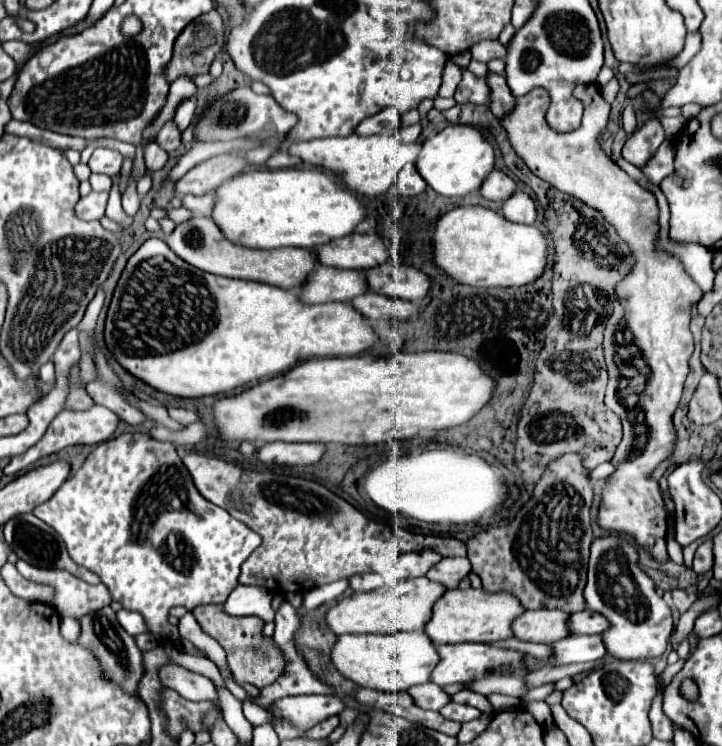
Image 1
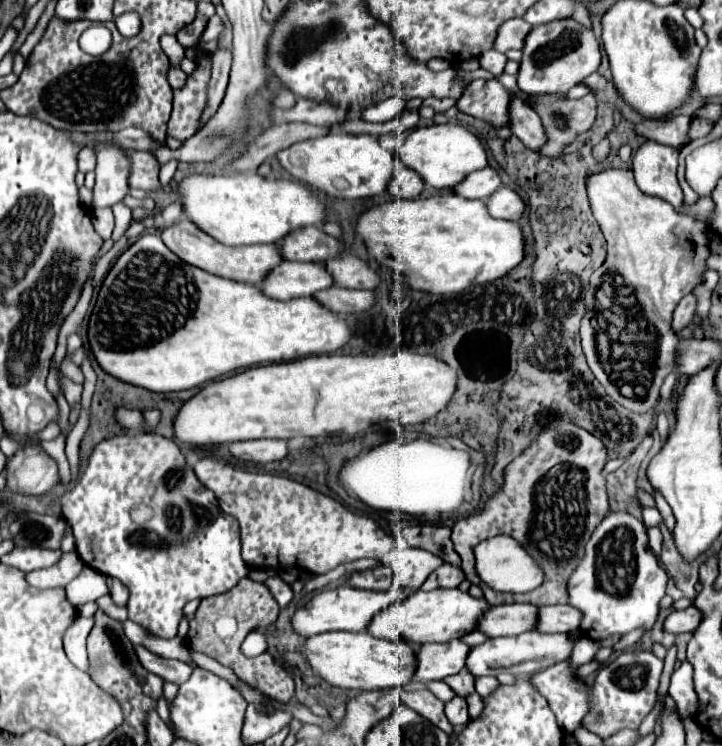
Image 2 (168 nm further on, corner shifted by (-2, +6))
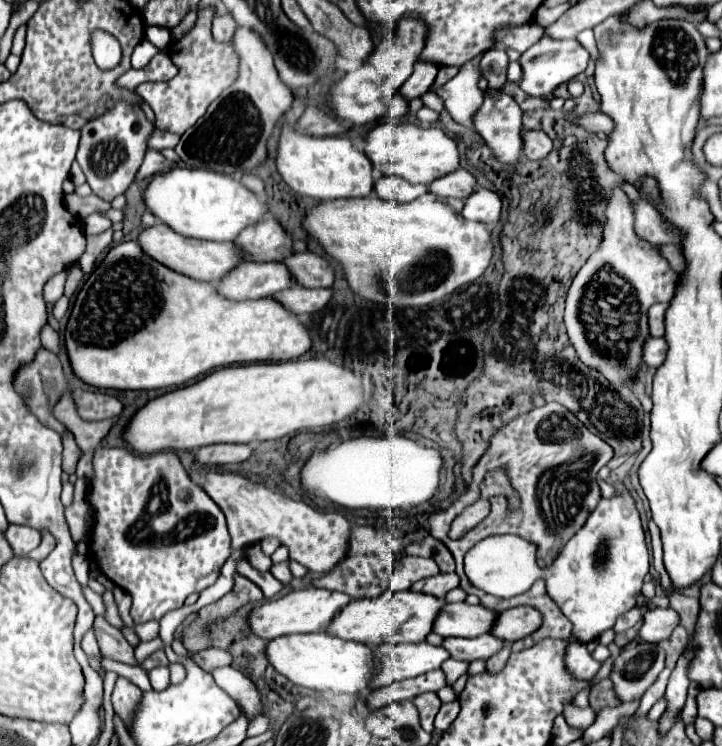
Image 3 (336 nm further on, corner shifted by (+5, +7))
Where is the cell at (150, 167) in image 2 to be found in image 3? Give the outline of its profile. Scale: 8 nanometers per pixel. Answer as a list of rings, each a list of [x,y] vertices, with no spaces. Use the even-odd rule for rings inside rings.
[[[147,150],[145,152],[145,158],[143,158],[143,164],[141,164],[135,180],[145,180],[145,178],[151,178],[155,174],[167,172],[171,168],[173,168],[173,162],[165,160],[157,150]]]

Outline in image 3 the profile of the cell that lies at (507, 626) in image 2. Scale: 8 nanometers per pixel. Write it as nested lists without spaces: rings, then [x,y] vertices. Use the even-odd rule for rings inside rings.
[[[465,602],[447,604],[439,614],[439,620],[435,620],[435,632],[445,638],[449,636],[475,638],[491,632],[497,616],[499,612],[485,608],[483,604],[477,604],[477,606],[471,606]]]

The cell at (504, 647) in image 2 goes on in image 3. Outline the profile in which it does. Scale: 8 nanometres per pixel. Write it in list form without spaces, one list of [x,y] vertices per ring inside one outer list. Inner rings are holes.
[[[483,634],[477,638],[447,638],[443,642],[443,648],[451,652],[451,658],[463,660],[463,662],[475,662],[475,660],[487,662],[505,646],[509,646],[507,640],[491,634]]]

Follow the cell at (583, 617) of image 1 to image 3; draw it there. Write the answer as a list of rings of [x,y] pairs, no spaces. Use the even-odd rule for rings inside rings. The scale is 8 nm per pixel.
[[[517,606],[499,614],[499,620],[495,622],[495,628],[491,630],[491,634],[505,638],[509,642],[515,642],[539,630],[541,624],[543,624],[543,616],[537,608]]]

